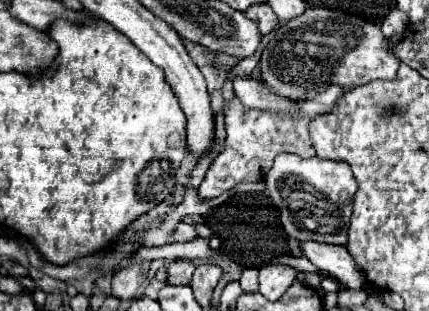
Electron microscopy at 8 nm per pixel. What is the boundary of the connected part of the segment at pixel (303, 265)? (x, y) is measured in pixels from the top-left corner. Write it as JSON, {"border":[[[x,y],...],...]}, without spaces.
{"border":[[[282,255],[278,258],[274,258],[271,263],[291,266],[299,271],[311,272],[318,275],[322,274],[322,271],[313,265],[305,256],[292,257],[289,255]]]}

